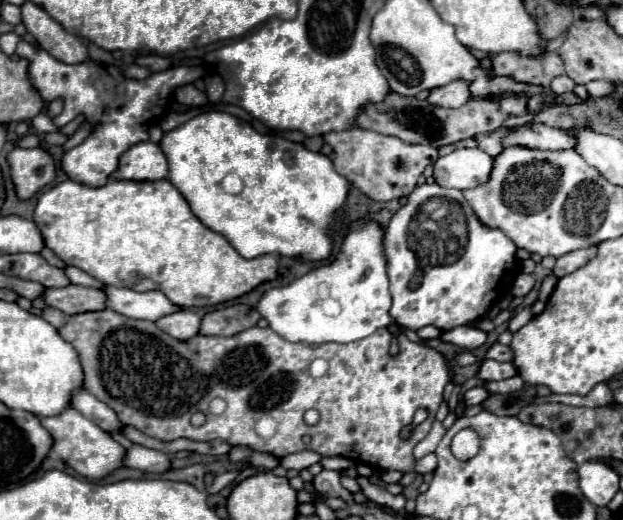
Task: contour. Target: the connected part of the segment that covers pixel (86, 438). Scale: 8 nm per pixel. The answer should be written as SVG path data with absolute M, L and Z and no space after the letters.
M68 407L60 415L56 415L56 417L42 417L40 423L42 423L42 427L46 427L50 431L50 435L54 439L52 451L56 451L82 477L102 479L110 471L114 471L116 467L120 467L120 461L122 461L122 455L126 453L126 449L122 445L118 445L98 425L90 423L90 419L86 419L84 415L80 415L76 409Z

